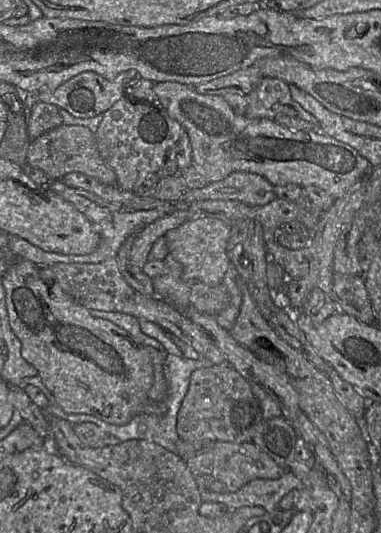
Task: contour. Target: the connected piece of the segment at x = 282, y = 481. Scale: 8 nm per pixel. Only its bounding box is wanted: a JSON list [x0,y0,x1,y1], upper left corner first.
[201,470,304,517]

